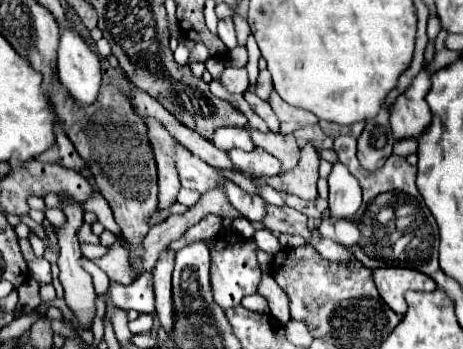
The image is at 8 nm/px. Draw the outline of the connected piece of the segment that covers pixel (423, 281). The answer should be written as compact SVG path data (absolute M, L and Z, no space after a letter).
M405 267L375 269L373 281L375 281L375 287L377 287L381 299L397 315L403 315L407 311L407 303L405 303L407 291L435 291L437 289L433 279L429 279L427 275L423 275L415 269L405 269Z

